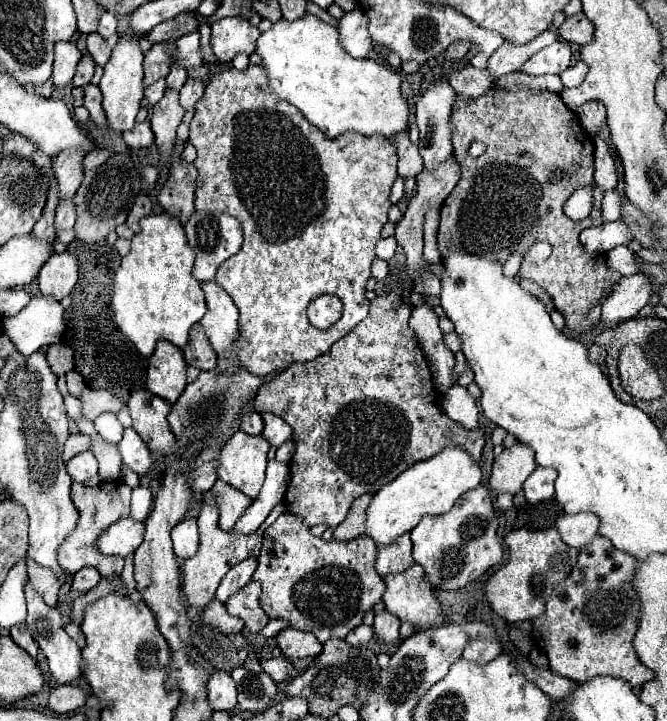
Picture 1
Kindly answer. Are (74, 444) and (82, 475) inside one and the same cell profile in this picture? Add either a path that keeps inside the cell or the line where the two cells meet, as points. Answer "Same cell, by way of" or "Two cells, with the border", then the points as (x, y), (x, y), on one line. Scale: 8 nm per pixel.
Two cells, with the border (65, 463), (68, 463), (68, 460), (76, 456), (76, 454), (79, 454), (80, 452), (86, 450), (91, 450)

